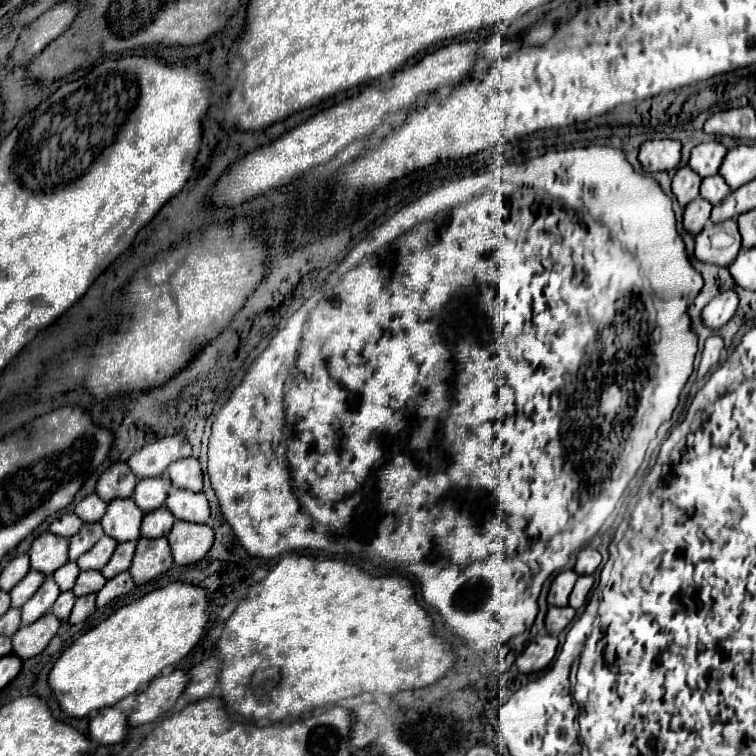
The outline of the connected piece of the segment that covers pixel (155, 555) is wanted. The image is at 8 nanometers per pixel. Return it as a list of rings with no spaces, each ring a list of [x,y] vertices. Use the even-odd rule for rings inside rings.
[[[166,536],[160,538],[140,538],[136,542],[136,552],[132,558],[130,574],[136,584],[144,584],[172,566],[172,552],[168,548]]]

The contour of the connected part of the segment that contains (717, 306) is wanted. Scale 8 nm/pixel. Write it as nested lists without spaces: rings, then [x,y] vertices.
[[[726,290],[704,306],[702,322],[712,330],[720,330],[734,316],[736,308],[738,308],[738,294],[734,290]]]

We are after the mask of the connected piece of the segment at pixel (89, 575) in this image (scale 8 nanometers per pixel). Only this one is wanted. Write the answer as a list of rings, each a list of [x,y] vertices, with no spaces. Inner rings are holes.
[[[90,570],[90,572],[80,572],[80,576],[78,576],[72,592],[74,592],[74,596],[96,594],[104,584],[106,584],[106,578],[104,578],[100,572],[94,572],[94,570]]]

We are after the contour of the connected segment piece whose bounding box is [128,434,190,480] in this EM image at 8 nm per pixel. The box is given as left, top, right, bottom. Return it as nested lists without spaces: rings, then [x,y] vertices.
[[[182,434],[168,436],[144,446],[140,452],[130,456],[128,466],[138,480],[162,476],[162,472],[176,460],[190,456],[190,444]]]

